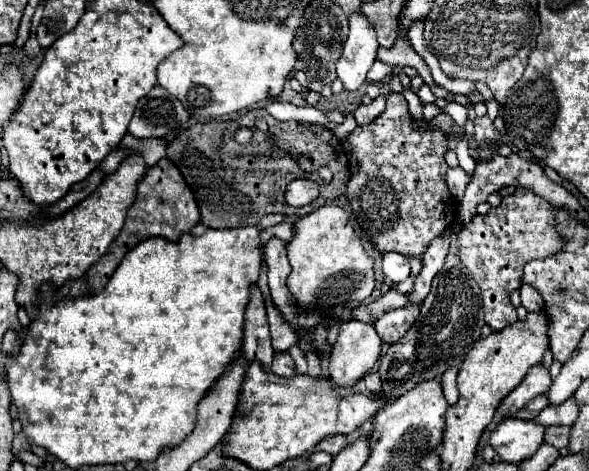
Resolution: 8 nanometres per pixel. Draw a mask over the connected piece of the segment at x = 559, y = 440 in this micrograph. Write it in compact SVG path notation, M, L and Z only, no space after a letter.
M549 426L545 428L545 444L551 444L555 448L565 448L569 442L569 428L567 426Z

